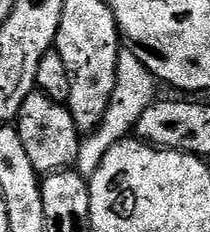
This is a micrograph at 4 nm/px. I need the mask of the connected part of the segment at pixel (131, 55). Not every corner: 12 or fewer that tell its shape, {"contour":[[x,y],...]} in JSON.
{"contour":[[130,48],[119,50],[117,87],[105,119],[80,140],[78,173],[135,132],[157,100],[155,76]]}

